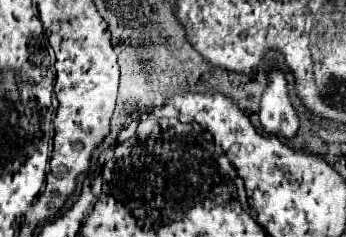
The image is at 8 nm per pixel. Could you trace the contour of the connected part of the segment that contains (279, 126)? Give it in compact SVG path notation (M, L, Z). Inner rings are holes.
M273 70L269 76L269 88L263 92L259 120L267 134L281 134L287 140L295 138L299 130L299 118L289 102L285 76L279 70Z

